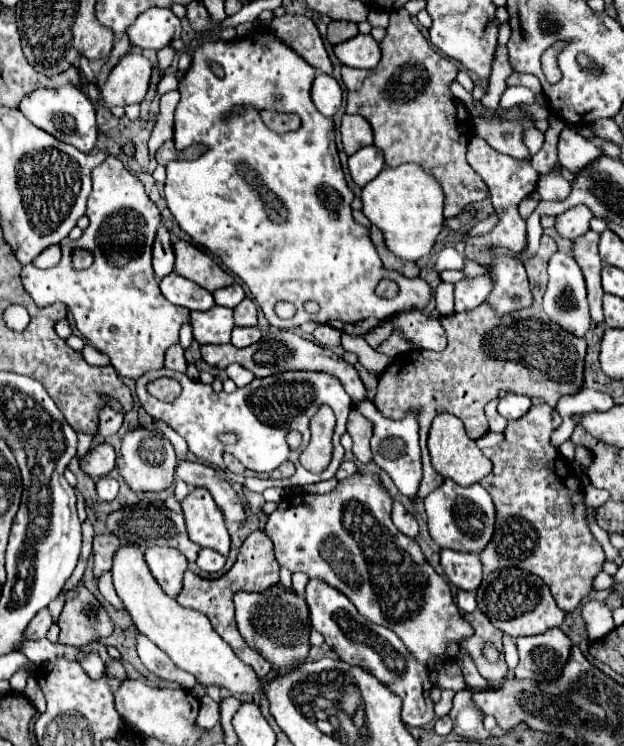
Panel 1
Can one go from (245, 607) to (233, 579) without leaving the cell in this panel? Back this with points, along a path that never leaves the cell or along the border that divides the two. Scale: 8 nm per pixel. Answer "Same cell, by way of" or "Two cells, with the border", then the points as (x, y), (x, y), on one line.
Two cells, with the border (265, 658), (246, 644), (240, 631), (237, 629), (233, 599), (236, 592), (260, 593), (267, 590), (271, 585), (279, 583)

